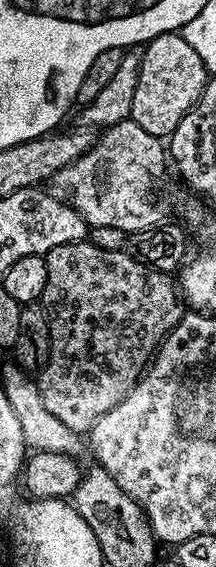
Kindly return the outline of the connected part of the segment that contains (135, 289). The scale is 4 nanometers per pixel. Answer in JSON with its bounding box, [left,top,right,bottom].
[35,240,182,432]

